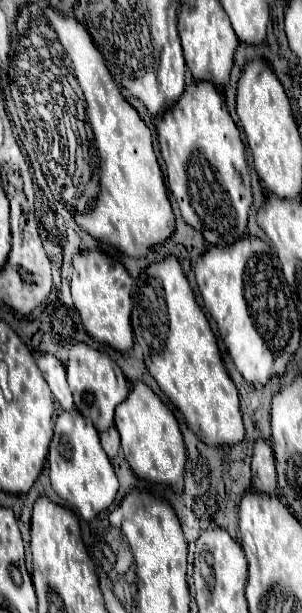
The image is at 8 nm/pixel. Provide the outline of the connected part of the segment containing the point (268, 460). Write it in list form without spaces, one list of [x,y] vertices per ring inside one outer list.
[[[257,439],[253,449],[253,487],[255,491],[275,493],[277,491],[277,469],[275,469],[275,451],[269,441]]]

